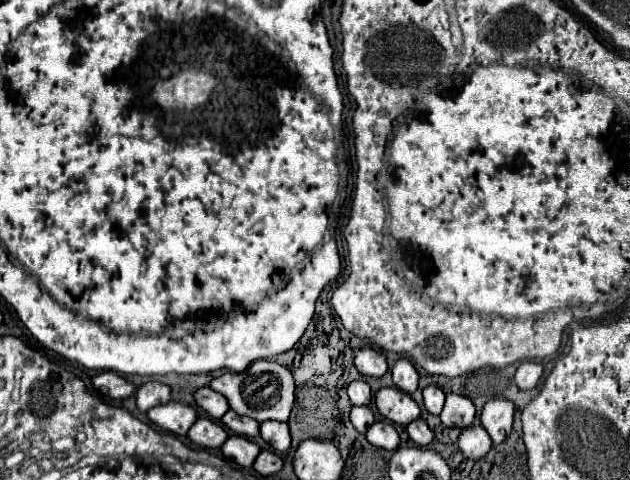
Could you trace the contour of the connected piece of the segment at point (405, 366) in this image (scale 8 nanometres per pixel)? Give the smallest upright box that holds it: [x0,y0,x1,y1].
[392,358,418,394]

